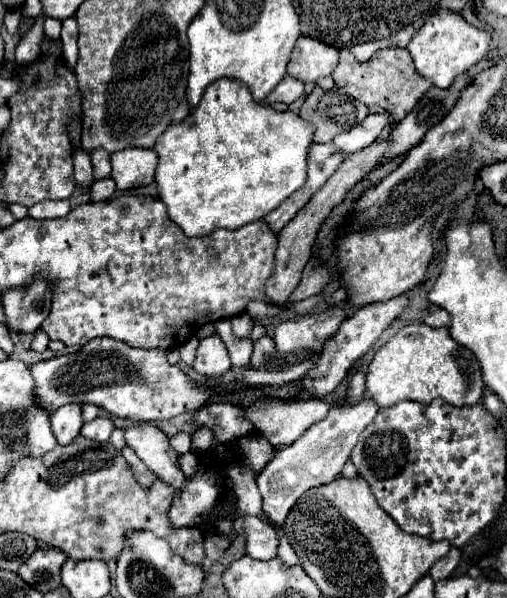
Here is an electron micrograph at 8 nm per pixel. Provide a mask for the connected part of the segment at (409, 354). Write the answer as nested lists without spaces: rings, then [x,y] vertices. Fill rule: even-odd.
[[[410,324],[376,352],[366,376],[366,390],[380,408],[402,400],[430,404],[434,398],[442,398],[450,406],[472,406],[482,400],[484,380],[476,356],[454,342],[448,328]]]

